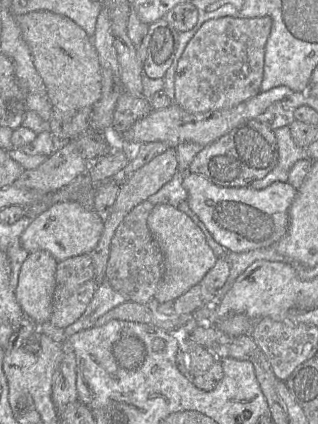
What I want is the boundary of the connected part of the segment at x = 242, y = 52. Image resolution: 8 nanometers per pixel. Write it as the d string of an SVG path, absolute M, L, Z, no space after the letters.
M221 17L204 22L178 60L174 103L188 113L199 114L232 108L259 94L271 25L269 17Z

